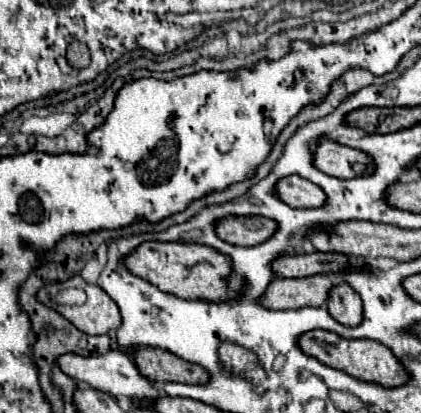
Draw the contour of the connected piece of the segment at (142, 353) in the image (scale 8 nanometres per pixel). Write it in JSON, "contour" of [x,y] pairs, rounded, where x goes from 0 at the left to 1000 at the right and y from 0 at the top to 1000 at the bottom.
{"contour":[[[316,840],[311,864],[316,864],[325,893],[335,893],[335,903],[344,903],[344,913],[363,913],[363,923],[373,923],[373,927],[392,927],[392,923],[492,927],[492,918],[496,918],[492,898],[482,889],[473,889],[463,879],[444,879],[444,874],[425,869],[420,860],[387,850],[387,845]]]}

